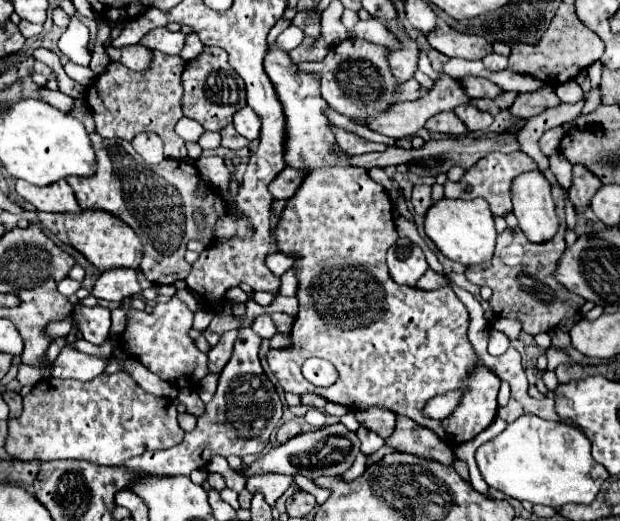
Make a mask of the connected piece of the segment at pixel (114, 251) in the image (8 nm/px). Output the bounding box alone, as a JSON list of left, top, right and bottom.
[37,211,143,271]

